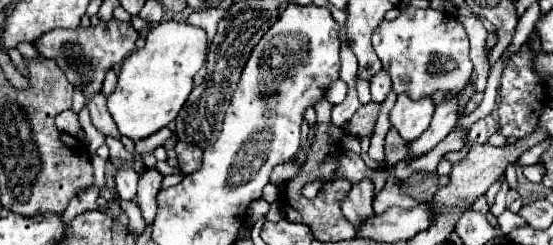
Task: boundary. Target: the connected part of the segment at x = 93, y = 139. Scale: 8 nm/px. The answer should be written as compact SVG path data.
M85 105L85 107L81 109L81 113L79 113L79 123L81 123L81 127L83 127L85 135L87 135L87 149L89 149L91 155L95 155L97 147L101 147L101 145L105 143L105 135L99 133L99 131L91 125L91 119L89 119L89 113L87 113L87 105Z

